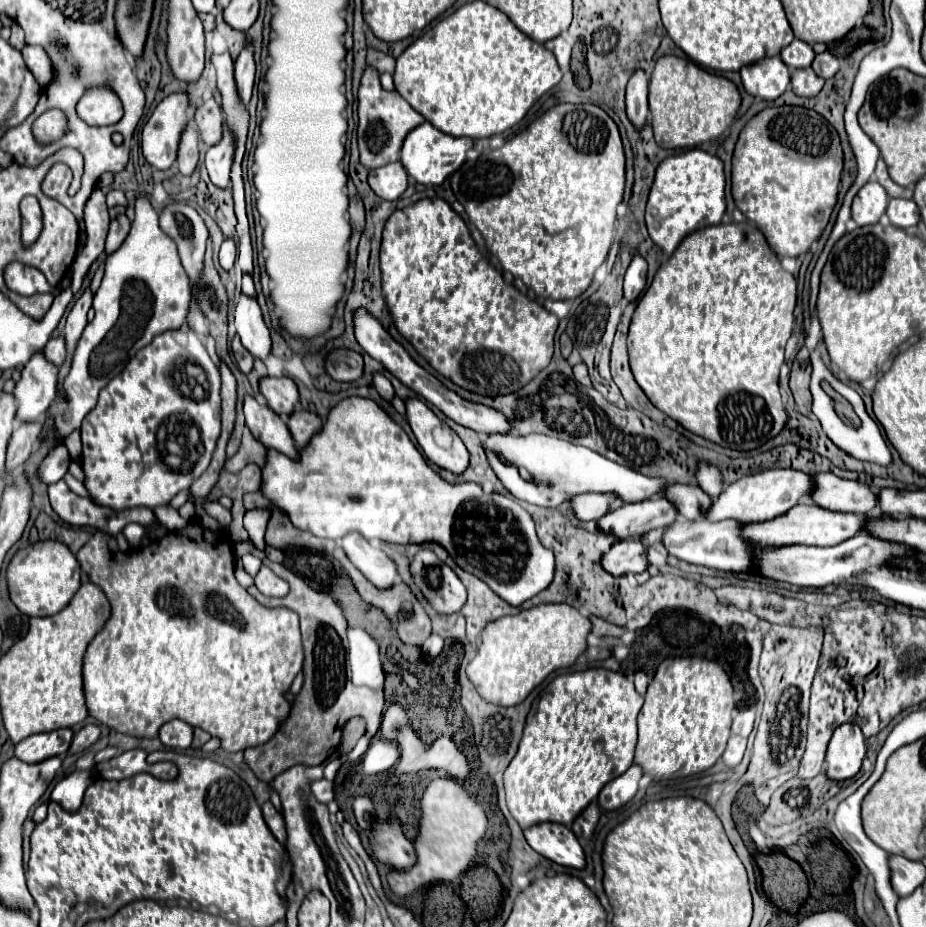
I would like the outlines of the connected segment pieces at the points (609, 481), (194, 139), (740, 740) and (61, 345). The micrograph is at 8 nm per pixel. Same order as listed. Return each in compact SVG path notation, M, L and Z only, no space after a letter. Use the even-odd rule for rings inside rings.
M490 435L484 441L484 451L490 459L492 469L496 471L498 479L506 485L506 489L518 497L520 501L534 503L540 507L558 507L564 503L564 499L570 499L574 495L580 495L584 491L590 493L616 493L624 503L638 503L644 499L650 499L654 495L660 495L666 481L664 479L652 479L646 475L640 475L624 465L618 465L610 459L604 459L602 455L590 451L588 447L580 447L568 441L560 441L548 435ZM498 455L504 455L512 467L506 467L498 461ZM518 467L526 467L536 483L524 481L518 473Z
M188 125L184 129L184 135L180 139L180 147L178 147L178 169L182 175L190 175L194 169L196 169L196 163L198 163L198 133L196 133L196 127L194 125Z
M736 735L730 737L728 747L726 747L724 755L722 755L724 765L728 765L728 767L736 767L736 765L742 761L744 751L746 751L746 739L744 739L744 737L736 737Z
M52 337L46 347L44 347L44 353L46 353L46 359L52 361L54 365L62 365L64 359L66 359L66 343L64 343L64 337Z

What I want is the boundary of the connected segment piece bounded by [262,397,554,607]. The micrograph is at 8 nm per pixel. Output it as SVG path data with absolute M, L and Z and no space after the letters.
M342 399L330 411L322 431L300 451L300 461L292 461L270 449L266 467L262 469L262 491L290 515L296 527L312 531L316 537L342 539L346 533L358 531L366 539L380 539L396 545L438 543L450 553L458 567L484 579L484 583L512 607L532 599L554 579L554 553L540 545L534 519L518 501L496 491L486 493L474 481L448 483L440 479L404 429L372 399Z

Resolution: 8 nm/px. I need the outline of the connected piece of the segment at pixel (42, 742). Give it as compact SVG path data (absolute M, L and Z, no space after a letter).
M72 729L32 735L16 745L16 757L26 763L38 763L54 755L64 755L72 743L72 737L74 737Z

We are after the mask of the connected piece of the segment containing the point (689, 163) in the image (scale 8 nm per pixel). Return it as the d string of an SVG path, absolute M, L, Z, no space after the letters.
M688 149L678 155L666 157L656 169L646 207L646 225L652 241L664 253L672 255L680 241L692 231L721 223L726 211L724 187L724 165L718 157L702 149Z

